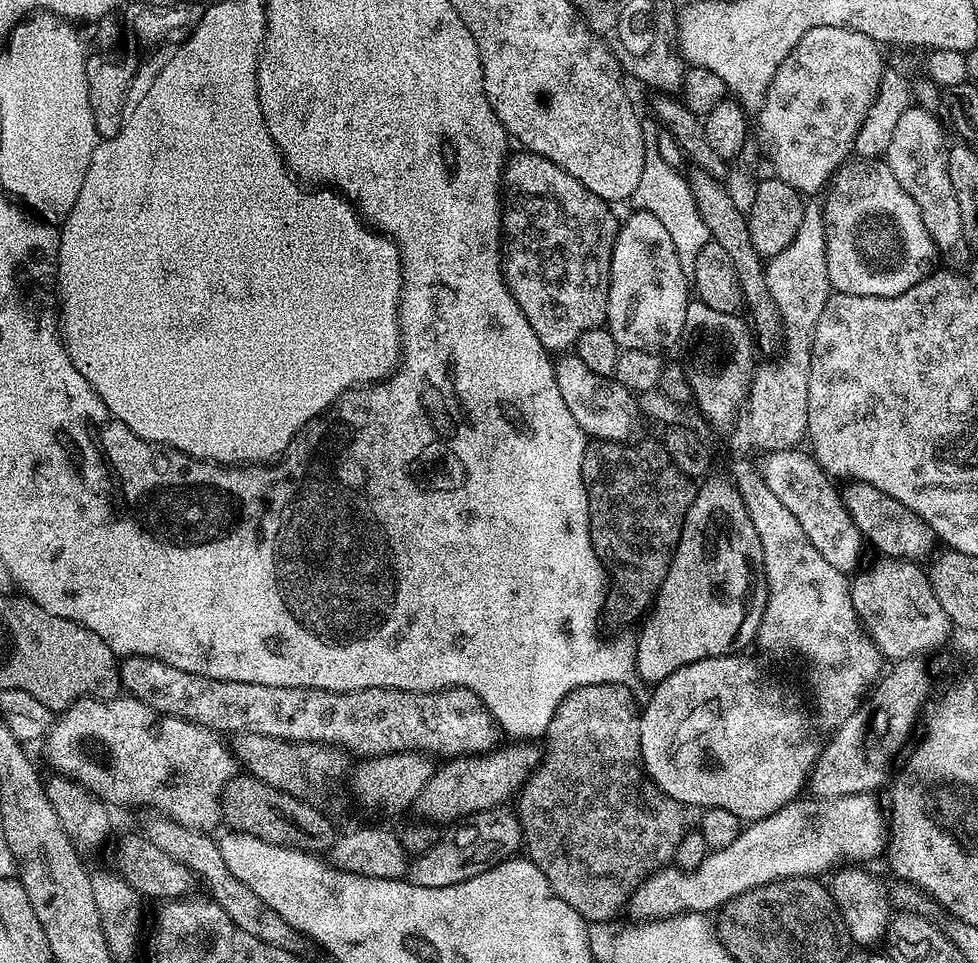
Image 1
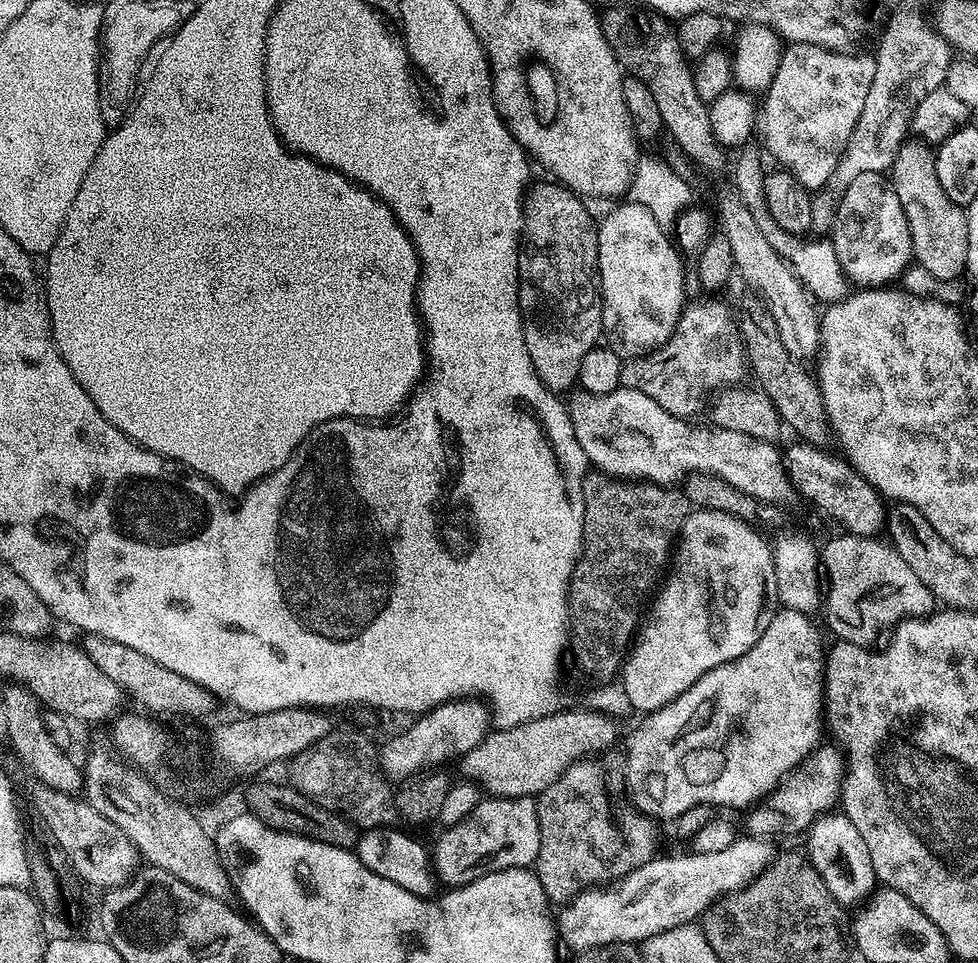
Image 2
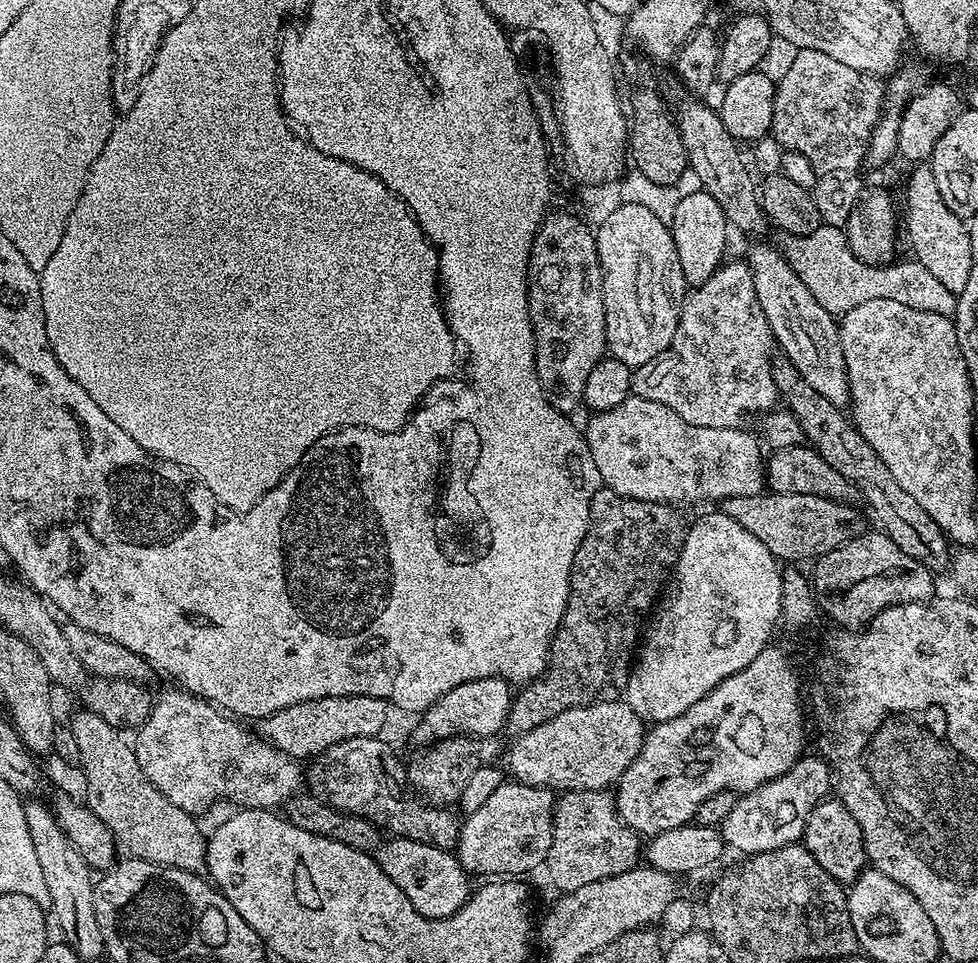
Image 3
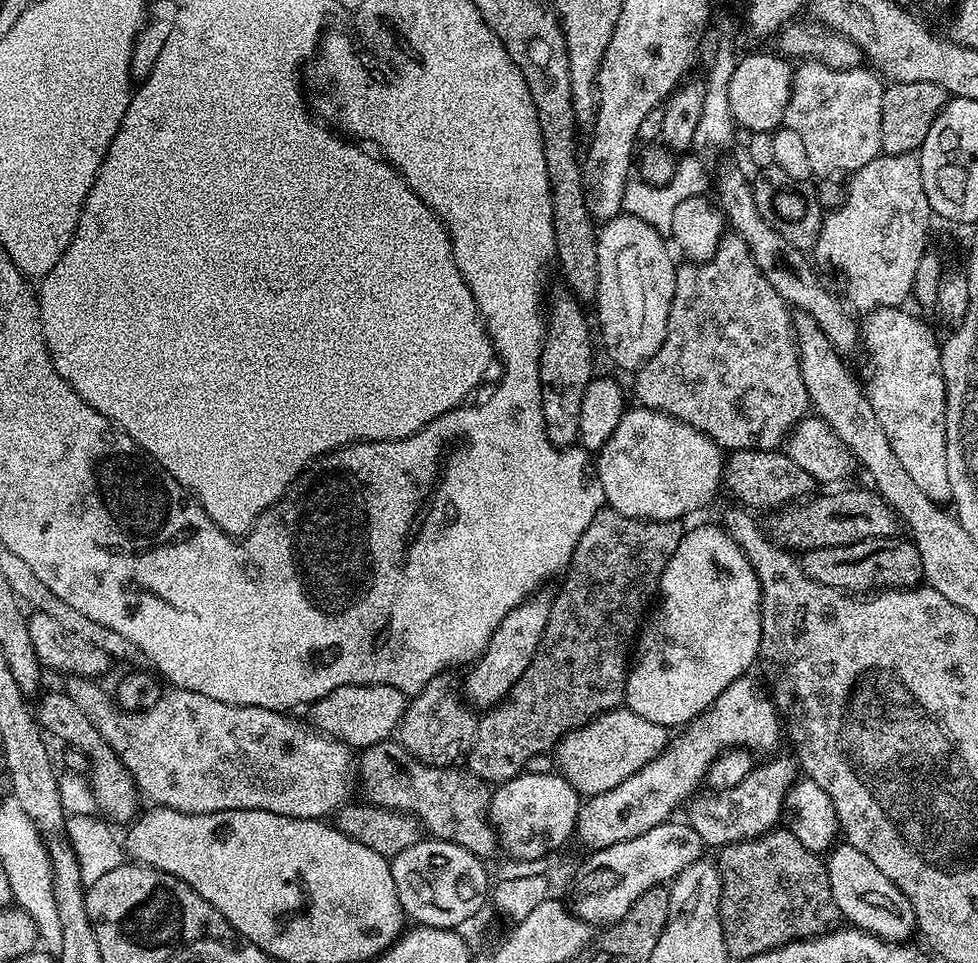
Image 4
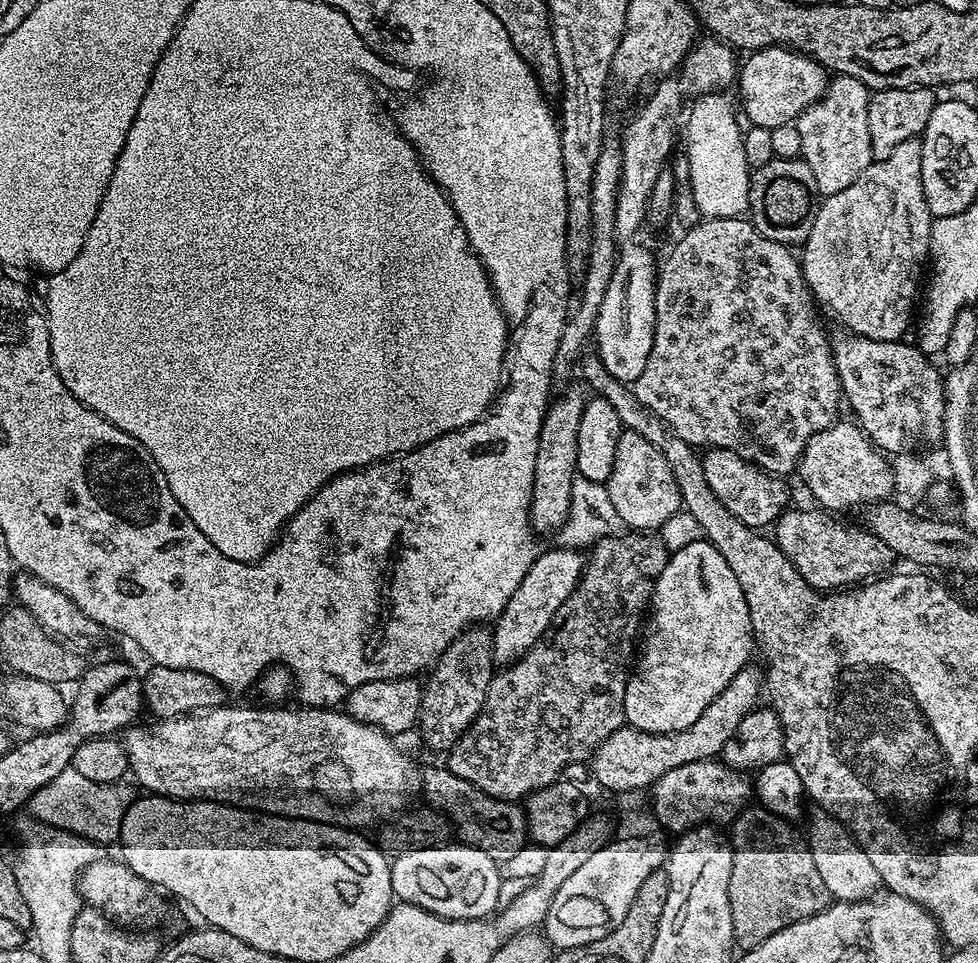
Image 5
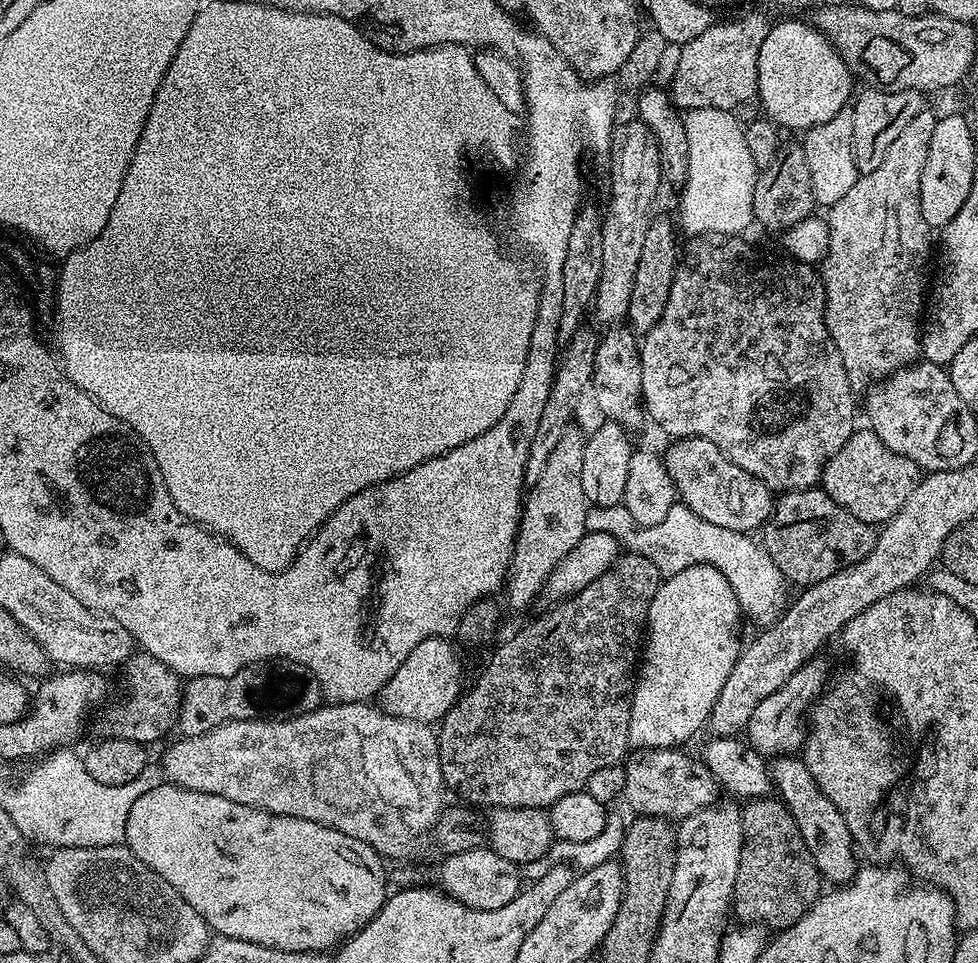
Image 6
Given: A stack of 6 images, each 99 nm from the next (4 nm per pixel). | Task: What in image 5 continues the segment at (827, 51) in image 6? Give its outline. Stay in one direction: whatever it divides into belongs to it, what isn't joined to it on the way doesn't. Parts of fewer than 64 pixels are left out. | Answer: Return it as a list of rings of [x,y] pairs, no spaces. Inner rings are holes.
[[[758,48],[747,59],[738,72],[738,88],[740,84],[739,107],[749,125],[773,130],[779,130],[783,124],[791,125],[828,88],[829,73],[795,48]]]

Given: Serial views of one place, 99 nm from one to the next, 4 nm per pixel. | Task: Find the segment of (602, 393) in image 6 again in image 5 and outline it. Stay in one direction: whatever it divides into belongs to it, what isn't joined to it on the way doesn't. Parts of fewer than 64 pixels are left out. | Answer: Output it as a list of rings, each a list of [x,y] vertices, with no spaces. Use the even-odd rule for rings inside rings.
[[[636,243],[619,249],[616,269],[610,286],[606,286],[606,298],[602,298],[594,333],[594,347],[606,370],[625,386],[635,385],[642,370],[646,370],[646,358],[650,358],[656,329],[658,264],[642,245]]]

